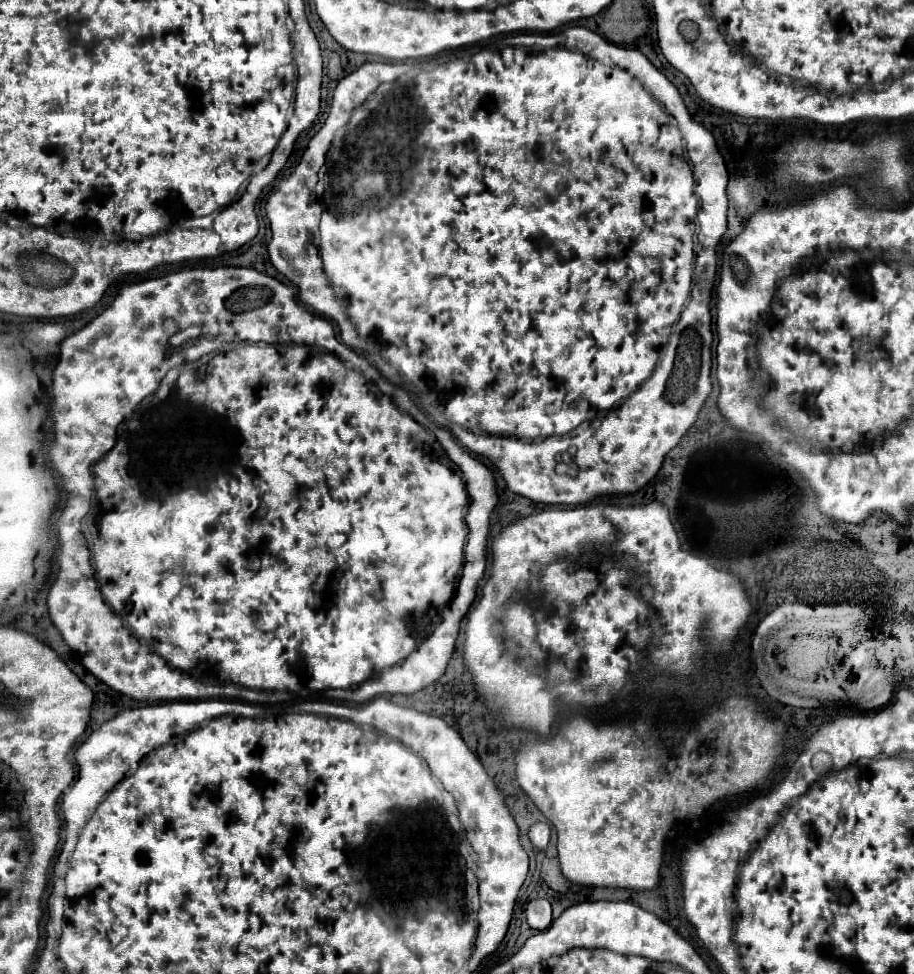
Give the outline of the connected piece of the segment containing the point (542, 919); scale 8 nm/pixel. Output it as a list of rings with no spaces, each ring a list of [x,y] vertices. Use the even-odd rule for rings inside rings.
[[[534,899],[534,901],[530,901],[528,909],[526,909],[526,917],[528,917],[528,925],[532,929],[538,929],[538,931],[548,929],[550,923],[552,923],[550,903],[546,899]]]

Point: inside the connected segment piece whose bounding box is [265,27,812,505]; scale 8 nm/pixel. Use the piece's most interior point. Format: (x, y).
(533, 278)

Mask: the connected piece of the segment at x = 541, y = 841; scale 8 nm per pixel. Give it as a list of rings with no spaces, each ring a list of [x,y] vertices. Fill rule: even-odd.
[[[534,823],[534,825],[530,827],[528,837],[530,837],[530,841],[532,841],[534,847],[546,849],[546,845],[548,845],[548,841],[550,841],[550,827],[548,827],[546,823]]]

